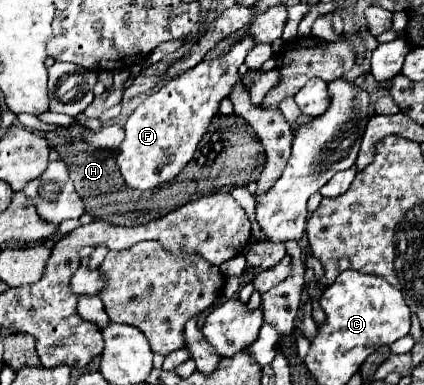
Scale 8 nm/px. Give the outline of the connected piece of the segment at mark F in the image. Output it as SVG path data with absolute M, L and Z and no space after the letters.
M251 34L243 36L225 56L199 62L195 68L169 80L157 92L149 94L145 102L137 106L137 110L127 118L125 140L117 150L117 166L131 188L157 188L173 180L185 168L185 164L193 158L201 136L209 128L211 118L217 114L219 102L229 96L231 84L239 80L237 70L253 46L255 38Z

